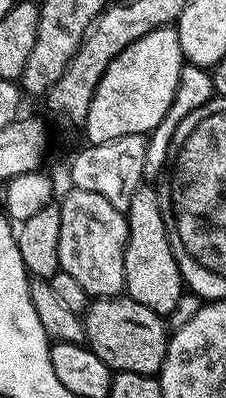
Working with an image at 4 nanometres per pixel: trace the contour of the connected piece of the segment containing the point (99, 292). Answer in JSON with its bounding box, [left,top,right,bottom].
[58,188,127,299]

